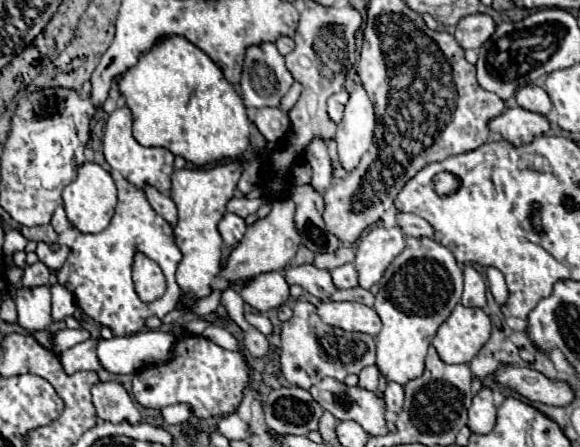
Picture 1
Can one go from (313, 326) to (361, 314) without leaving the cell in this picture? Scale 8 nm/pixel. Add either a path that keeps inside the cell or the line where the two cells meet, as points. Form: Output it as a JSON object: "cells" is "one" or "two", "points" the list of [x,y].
{"cells":"two","points":[[316,305],[321,321],[324,321],[327,325],[338,327],[345,331],[366,333],[376,338]]}

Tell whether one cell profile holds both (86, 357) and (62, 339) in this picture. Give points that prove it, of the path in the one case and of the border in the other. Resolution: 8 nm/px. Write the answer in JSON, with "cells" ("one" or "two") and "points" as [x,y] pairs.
{"cells":"two","points":[[56,352],[69,350],[71,347],[74,347],[79,343],[83,343],[83,341],[92,339],[94,336]]}

